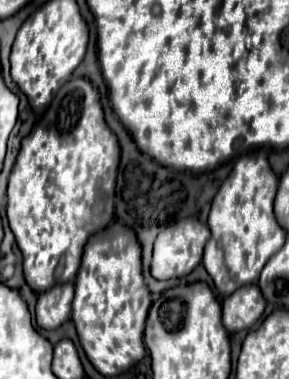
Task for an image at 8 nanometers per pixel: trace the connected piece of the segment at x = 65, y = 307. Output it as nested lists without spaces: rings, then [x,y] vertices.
[[[55,284],[53,288],[41,292],[37,296],[35,318],[37,324],[45,330],[59,328],[71,314],[71,300],[73,300],[73,284]]]

